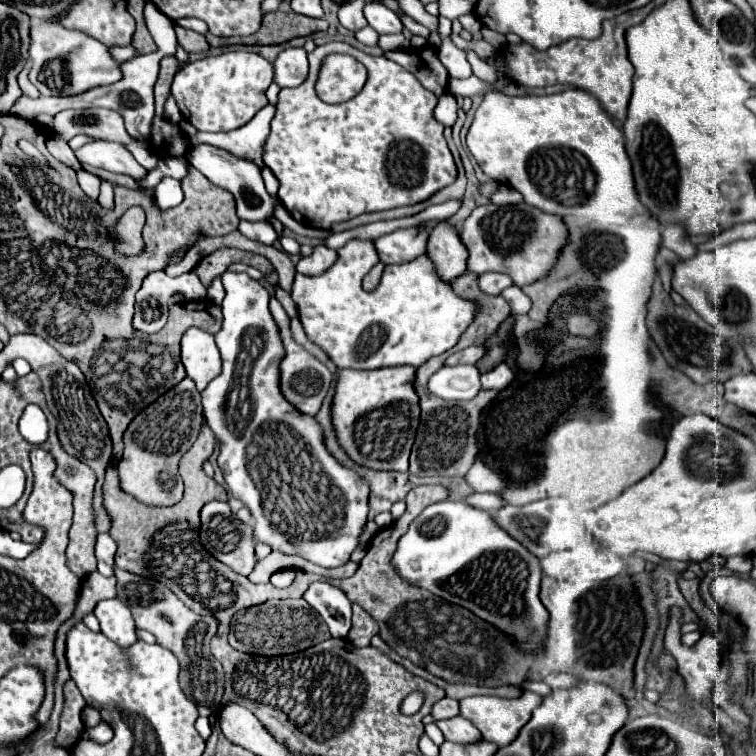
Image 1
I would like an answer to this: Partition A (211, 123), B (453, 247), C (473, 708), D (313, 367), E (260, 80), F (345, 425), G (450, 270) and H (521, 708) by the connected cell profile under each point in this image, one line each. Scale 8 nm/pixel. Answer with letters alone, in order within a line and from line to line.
A E
B G
C H
D
F

